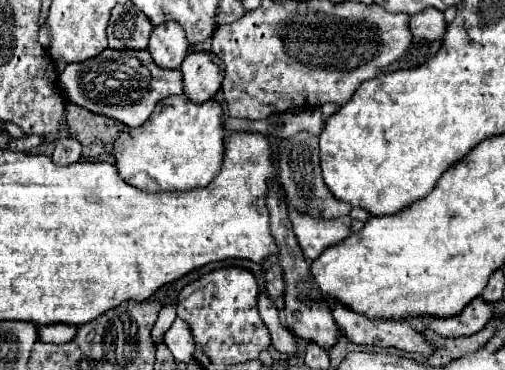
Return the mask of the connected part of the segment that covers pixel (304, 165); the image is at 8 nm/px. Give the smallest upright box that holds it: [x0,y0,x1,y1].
[280,132,352,220]

